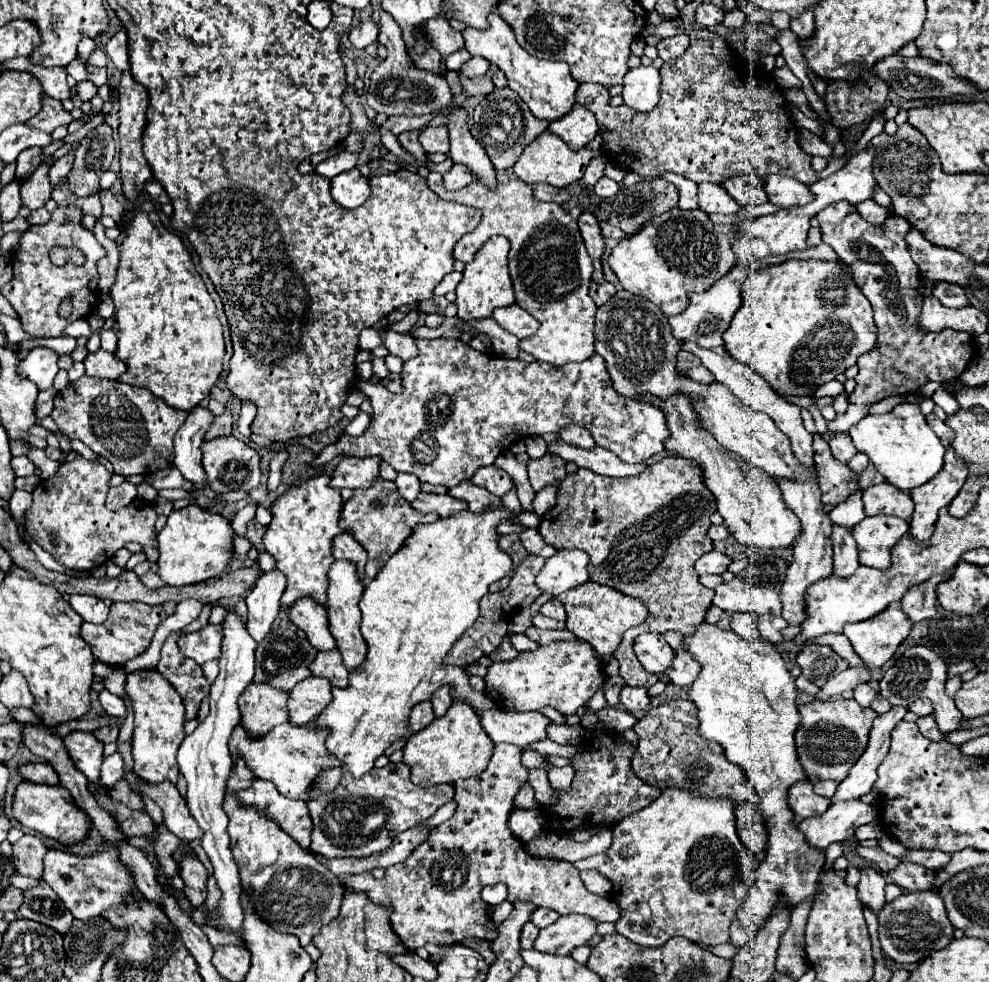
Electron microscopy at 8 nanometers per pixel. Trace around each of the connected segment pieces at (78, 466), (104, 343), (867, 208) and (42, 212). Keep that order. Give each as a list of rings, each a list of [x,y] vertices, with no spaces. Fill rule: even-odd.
[[[79,457],[61,465],[51,479],[45,479],[35,487],[33,503],[25,511],[23,523],[29,537],[51,553],[61,565],[77,571],[89,571],[107,563],[113,553],[129,541],[143,547],[157,547],[157,511],[153,503],[135,499],[119,511],[109,511],[105,507],[111,475],[113,473],[109,473],[105,465]]]
[[[103,329],[101,331],[101,349],[113,353],[115,347],[117,347],[117,337],[115,337],[113,329]]]
[[[865,199],[863,203],[857,203],[857,211],[859,211],[859,215],[861,215],[865,221],[869,221],[869,223],[873,223],[873,225],[881,225],[881,223],[887,219],[887,215],[889,215],[887,207],[875,203],[873,199]]]
[[[39,208],[30,212],[27,221],[30,225],[41,225],[50,219],[51,213],[45,208]]]

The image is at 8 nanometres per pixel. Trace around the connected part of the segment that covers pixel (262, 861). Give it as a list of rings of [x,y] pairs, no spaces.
[[[237,759],[233,763],[227,781],[227,795],[223,799],[223,809],[229,817],[227,833],[231,839],[231,851],[239,863],[243,887],[249,889],[257,915],[275,931],[297,935],[305,947],[325,923],[339,915],[345,889],[341,881],[323,863],[319,863],[311,851],[301,849],[295,839],[291,839],[271,817],[267,817],[265,809],[243,805],[239,801],[237,793],[247,789],[253,779],[255,777],[245,767],[243,759]]]

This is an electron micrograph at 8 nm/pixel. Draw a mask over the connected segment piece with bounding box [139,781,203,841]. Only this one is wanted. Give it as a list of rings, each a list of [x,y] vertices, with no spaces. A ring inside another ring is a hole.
[[[139,781],[139,787],[143,795],[151,797],[163,809],[165,825],[173,835],[177,835],[183,841],[193,841],[203,837],[203,831],[199,831],[199,825],[195,823],[195,819],[191,819],[187,803],[183,803],[183,797],[179,795],[173,783],[165,781],[161,785],[149,785]]]

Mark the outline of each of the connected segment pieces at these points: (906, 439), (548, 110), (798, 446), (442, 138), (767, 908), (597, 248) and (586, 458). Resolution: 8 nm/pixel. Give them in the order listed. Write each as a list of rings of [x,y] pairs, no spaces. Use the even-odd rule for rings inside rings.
[[[899,403],[887,415],[867,415],[853,427],[849,427],[849,437],[855,447],[869,455],[875,469],[887,479],[887,483],[895,485],[901,491],[911,491],[935,477],[935,473],[943,467],[945,447],[939,437],[927,425],[919,405],[915,403]]]
[[[493,11],[493,15],[489,15],[489,29],[469,27],[463,31],[463,37],[465,37],[465,49],[473,57],[483,57],[489,63],[497,65],[501,71],[505,71],[505,75],[509,79],[509,87],[527,103],[527,107],[531,109],[531,113],[537,119],[557,121],[571,111],[579,83],[575,83],[575,79],[571,79],[567,63],[535,59],[533,55],[529,55],[517,43],[513,29],[499,17],[497,11]]]
[[[681,343],[681,349],[685,351],[691,351],[693,355],[697,355],[701,359],[701,363],[713,373],[715,381],[723,383],[733,395],[737,395],[743,403],[747,403],[749,407],[757,409],[757,411],[763,411],[767,413],[775,425],[791,439],[791,449],[793,449],[793,455],[799,459],[799,463],[803,463],[803,467],[811,467],[813,471],[813,447],[811,447],[811,441],[813,441],[813,435],[805,431],[803,427],[803,421],[801,421],[801,407],[799,405],[793,405],[789,401],[785,401],[781,395],[775,395],[775,391],[771,391],[771,385],[757,373],[757,371],[751,371],[751,365],[747,363],[739,363],[735,359],[731,359],[729,355],[717,355],[709,349],[701,349],[697,343]]]
[[[427,125],[421,131],[419,141],[427,153],[449,153],[449,131],[445,125]]]
[[[701,623],[695,631],[695,635],[685,637],[685,649],[693,653],[693,657],[701,663],[701,675],[697,681],[691,685],[689,697],[699,709],[699,731],[705,739],[717,741],[723,749],[725,755],[731,763],[737,763],[745,769],[745,773],[753,779],[755,791],[759,795],[759,813],[765,819],[767,827],[767,851],[765,857],[761,859],[759,867],[753,871],[755,875],[755,887],[749,899],[743,901],[743,905],[735,911],[735,917],[741,921],[743,929],[755,937],[759,929],[765,925],[765,921],[771,917],[773,909],[783,903],[789,909],[797,907],[805,899],[813,897],[819,885],[819,877],[825,867],[825,851],[819,851],[811,847],[805,841],[805,835],[797,831],[795,815],[787,803],[787,791],[789,787],[797,781],[807,781],[807,773],[803,771],[797,749],[795,749],[795,729],[801,721],[801,715],[797,711],[797,687],[795,687],[795,677],[785,667],[785,661],[781,659],[781,653],[777,651],[775,645],[767,641],[747,641],[741,635],[733,631],[721,631],[715,625]]]
[[[583,213],[579,217],[579,229],[581,229],[581,235],[583,235],[583,241],[587,245],[587,251],[593,259],[593,281],[595,283],[603,283],[603,271],[601,271],[601,255],[603,255],[603,249],[605,249],[605,241],[601,237],[601,229],[599,229],[599,223],[597,223],[597,217],[593,213]]]
[[[553,441],[547,445],[547,453],[557,455],[567,463],[571,461],[577,467],[585,467],[585,469],[591,469],[593,473],[607,475],[607,477],[629,477],[645,469],[645,465],[627,465],[619,461],[611,451],[605,451],[603,447],[593,447],[591,451],[587,451],[587,449],[571,447],[563,441]]]

